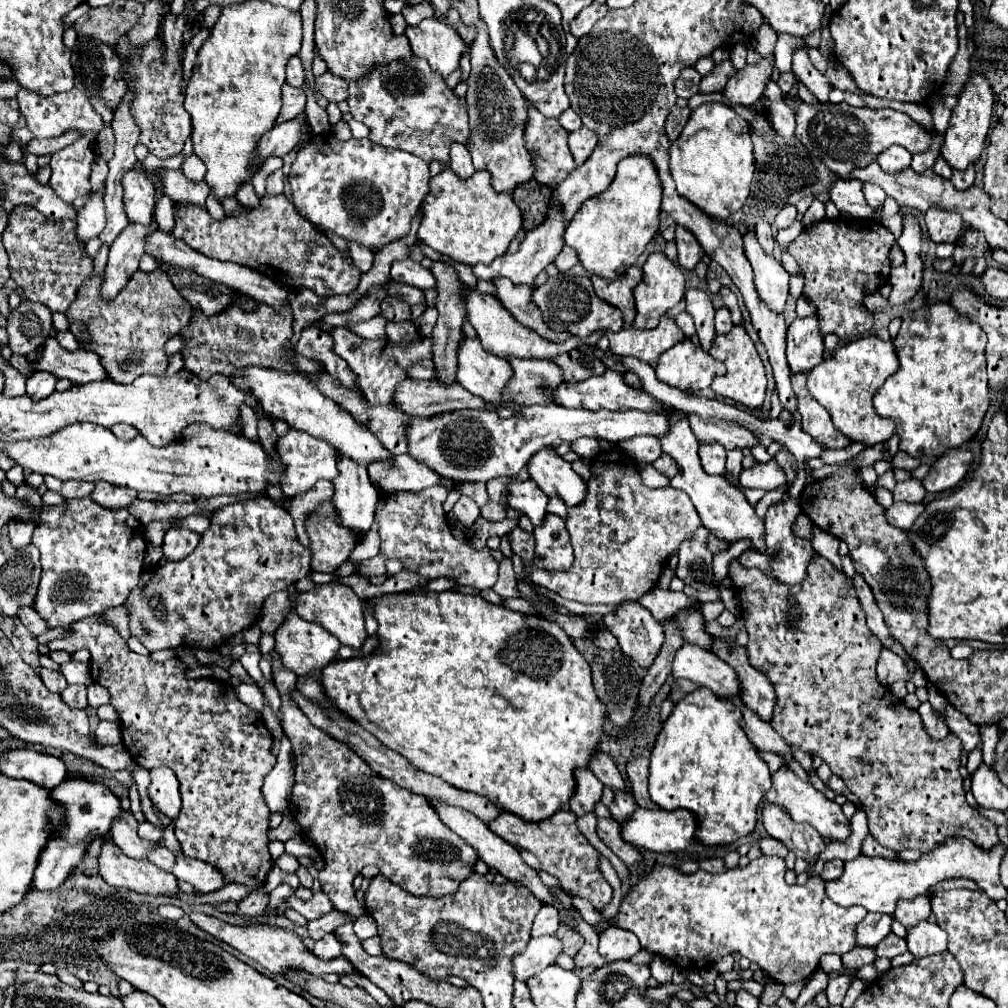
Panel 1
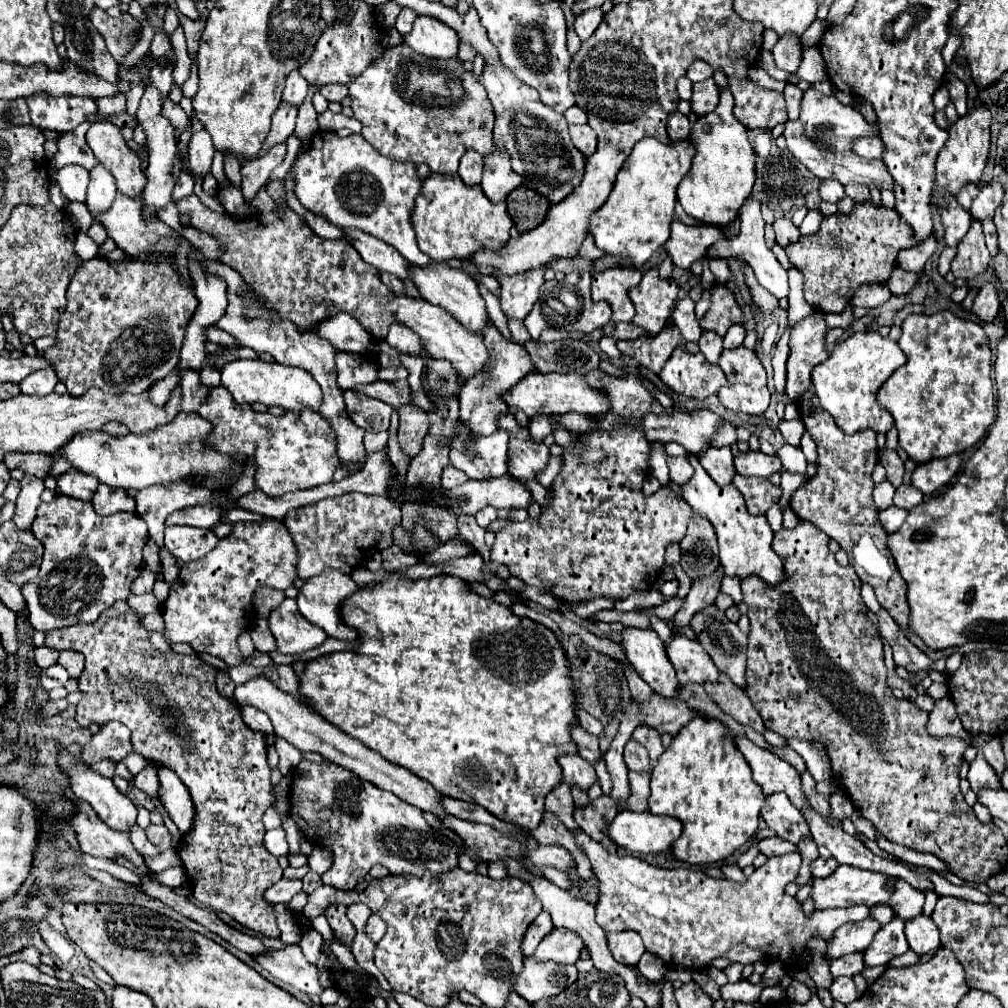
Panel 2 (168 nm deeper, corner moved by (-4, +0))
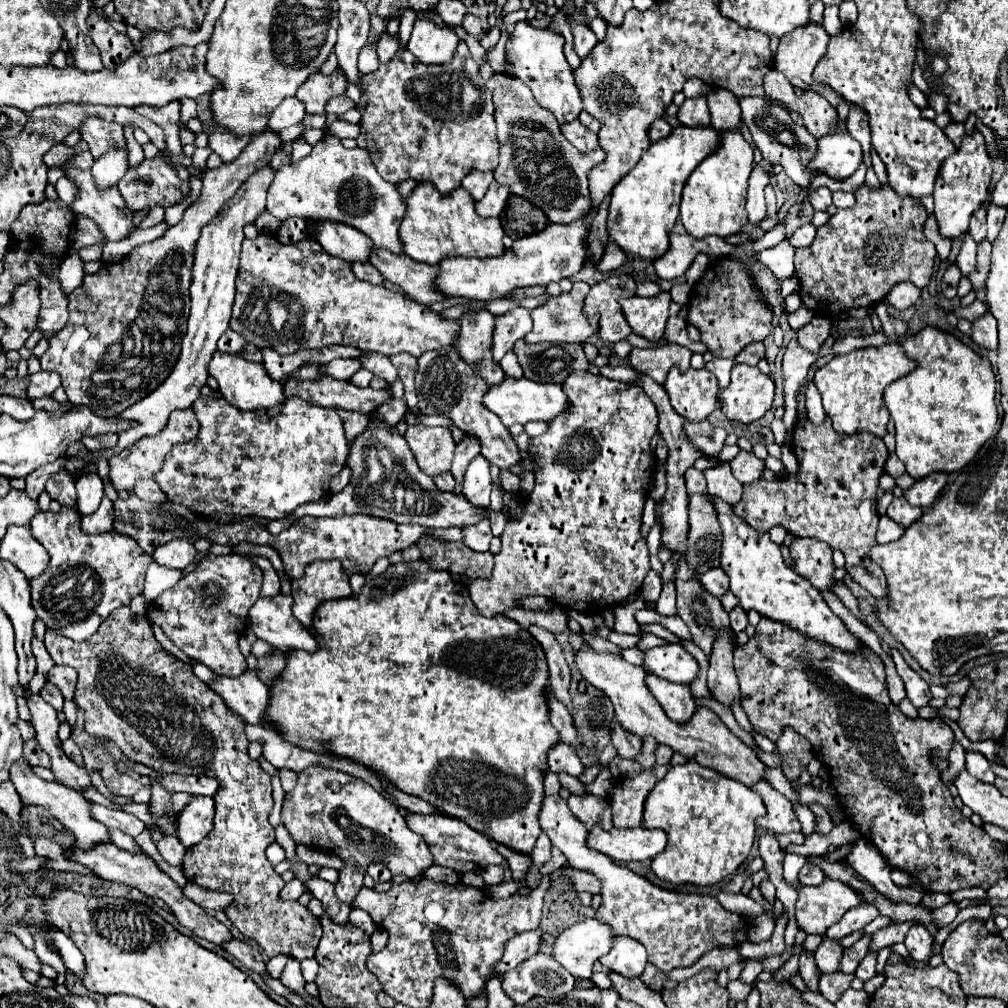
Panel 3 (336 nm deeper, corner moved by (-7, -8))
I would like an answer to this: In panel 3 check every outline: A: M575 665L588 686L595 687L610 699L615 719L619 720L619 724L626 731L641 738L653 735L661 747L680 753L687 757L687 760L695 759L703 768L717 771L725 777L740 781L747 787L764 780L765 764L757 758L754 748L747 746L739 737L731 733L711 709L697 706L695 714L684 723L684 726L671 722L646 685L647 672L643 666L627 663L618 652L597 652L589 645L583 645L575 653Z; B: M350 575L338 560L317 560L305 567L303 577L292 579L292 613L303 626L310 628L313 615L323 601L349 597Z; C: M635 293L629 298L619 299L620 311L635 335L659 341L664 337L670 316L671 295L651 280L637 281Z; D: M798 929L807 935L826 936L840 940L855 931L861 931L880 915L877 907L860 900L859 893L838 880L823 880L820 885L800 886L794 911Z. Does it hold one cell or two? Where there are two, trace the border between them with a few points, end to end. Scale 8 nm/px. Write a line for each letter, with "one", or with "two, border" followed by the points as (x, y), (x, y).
A: one
B: one
C: two, border (662, 291), (652, 296), (638, 296), (636, 293)
D: two, border (863, 903), (851, 907), (826, 930), (826, 935)

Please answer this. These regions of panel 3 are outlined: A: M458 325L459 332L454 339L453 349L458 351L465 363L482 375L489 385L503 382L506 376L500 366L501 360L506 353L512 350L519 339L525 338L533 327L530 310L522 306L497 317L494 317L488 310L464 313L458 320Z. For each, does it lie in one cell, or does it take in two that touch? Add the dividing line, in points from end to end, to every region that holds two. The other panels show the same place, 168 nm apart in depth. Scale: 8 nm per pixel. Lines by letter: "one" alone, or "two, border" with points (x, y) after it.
A: two, border (495, 317), (491, 335), (491, 359), (499, 364)

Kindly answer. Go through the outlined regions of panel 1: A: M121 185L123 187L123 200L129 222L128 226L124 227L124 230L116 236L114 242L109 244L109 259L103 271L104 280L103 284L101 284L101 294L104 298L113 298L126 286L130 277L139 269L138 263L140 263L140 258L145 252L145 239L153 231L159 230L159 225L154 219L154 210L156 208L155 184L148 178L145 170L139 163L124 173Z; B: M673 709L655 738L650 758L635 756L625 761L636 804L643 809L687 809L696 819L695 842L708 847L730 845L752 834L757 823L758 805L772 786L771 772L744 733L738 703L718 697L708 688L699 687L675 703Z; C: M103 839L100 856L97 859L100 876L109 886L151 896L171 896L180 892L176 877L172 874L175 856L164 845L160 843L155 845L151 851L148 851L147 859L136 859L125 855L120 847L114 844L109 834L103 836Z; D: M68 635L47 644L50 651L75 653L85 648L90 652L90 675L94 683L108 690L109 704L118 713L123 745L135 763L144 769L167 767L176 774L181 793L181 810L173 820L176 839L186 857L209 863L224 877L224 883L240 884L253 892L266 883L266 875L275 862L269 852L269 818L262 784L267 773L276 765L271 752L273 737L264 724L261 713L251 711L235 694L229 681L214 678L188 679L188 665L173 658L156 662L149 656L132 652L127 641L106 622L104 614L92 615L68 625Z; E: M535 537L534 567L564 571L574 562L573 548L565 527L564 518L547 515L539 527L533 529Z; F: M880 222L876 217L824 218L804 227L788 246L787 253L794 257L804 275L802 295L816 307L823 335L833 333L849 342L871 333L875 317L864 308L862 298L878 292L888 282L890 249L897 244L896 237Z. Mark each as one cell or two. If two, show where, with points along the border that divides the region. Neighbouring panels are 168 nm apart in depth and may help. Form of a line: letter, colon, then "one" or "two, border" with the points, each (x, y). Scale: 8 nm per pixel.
A: two, border (154, 219), (149, 225), (129, 221)
B: two, border (649, 759), (647, 793), (658, 807)
C: two, border (146, 860), (149, 860), (160, 869), (171, 872)
D: one
E: one
F: one

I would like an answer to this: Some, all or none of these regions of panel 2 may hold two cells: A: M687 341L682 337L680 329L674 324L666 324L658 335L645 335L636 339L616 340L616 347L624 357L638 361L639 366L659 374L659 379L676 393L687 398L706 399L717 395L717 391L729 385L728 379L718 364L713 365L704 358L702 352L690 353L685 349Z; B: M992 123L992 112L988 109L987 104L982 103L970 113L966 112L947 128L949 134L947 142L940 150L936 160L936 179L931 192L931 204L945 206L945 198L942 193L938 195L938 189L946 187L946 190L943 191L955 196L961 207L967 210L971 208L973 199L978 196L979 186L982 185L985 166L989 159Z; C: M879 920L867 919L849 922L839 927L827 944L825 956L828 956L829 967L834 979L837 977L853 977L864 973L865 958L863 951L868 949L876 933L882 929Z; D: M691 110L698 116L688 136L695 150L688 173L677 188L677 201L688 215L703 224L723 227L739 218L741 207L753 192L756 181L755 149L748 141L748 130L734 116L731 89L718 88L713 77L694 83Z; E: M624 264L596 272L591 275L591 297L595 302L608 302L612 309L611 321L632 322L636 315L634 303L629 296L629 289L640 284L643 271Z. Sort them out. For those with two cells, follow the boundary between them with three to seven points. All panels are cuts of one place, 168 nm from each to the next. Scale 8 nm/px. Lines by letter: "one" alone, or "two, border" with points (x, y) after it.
A: two, border (684, 347), (678, 346), (671, 353), (659, 373)
B: two, border (979, 185), (975, 182), (967, 182), (959, 189), (955, 196)
C: two, border (862, 952), (850, 952), (830, 959)
D: two, border (721, 90), (717, 105), (711, 111), (698, 117)
E: one

